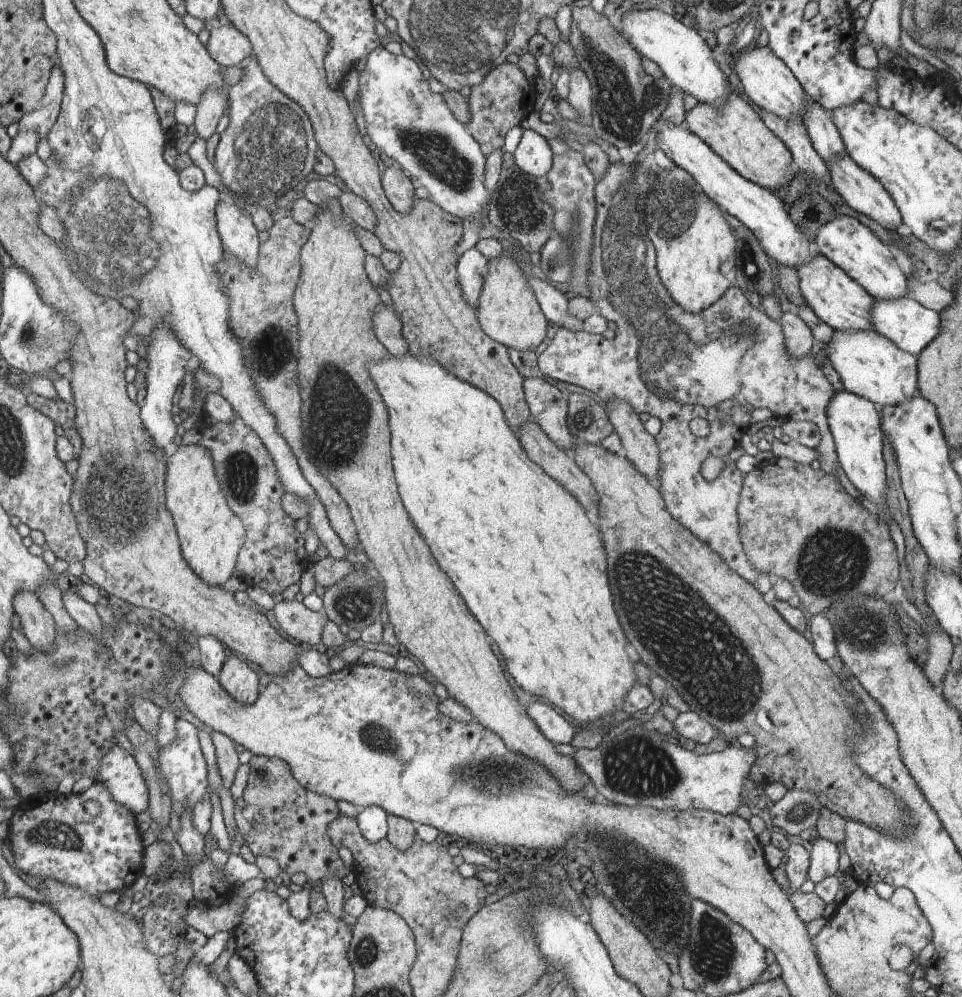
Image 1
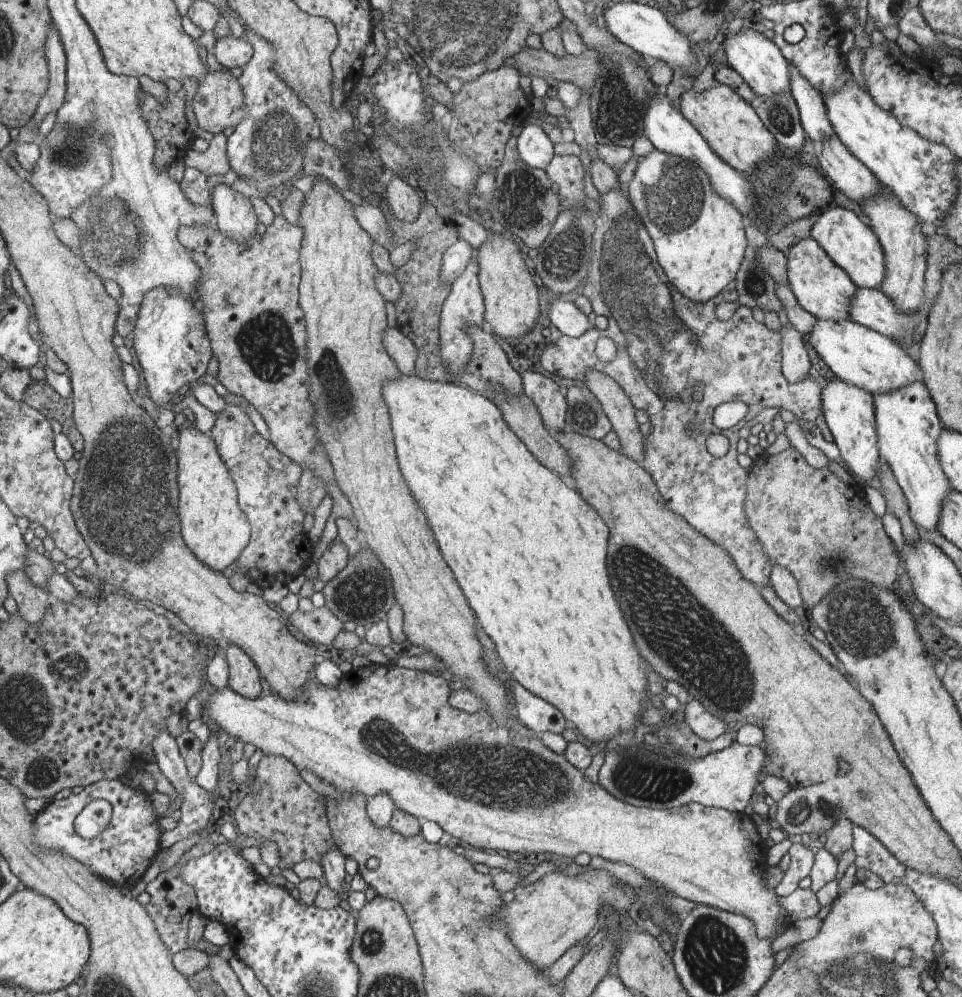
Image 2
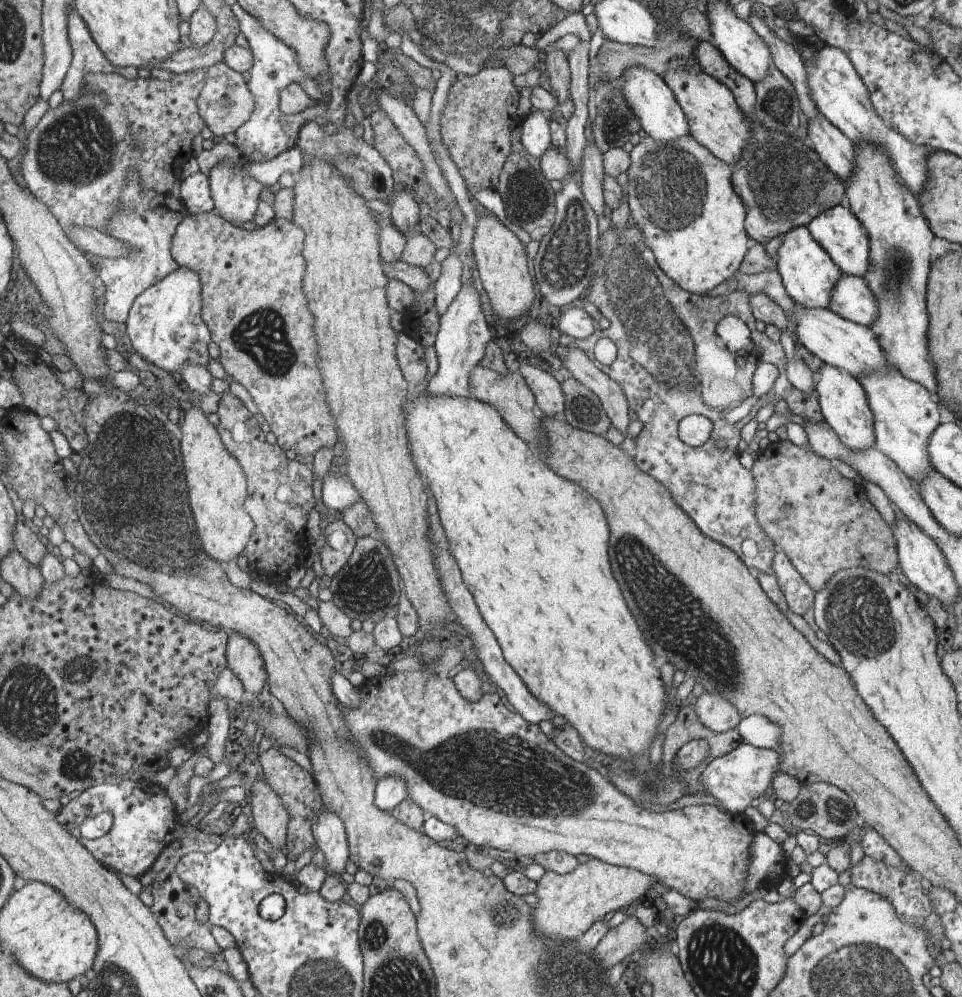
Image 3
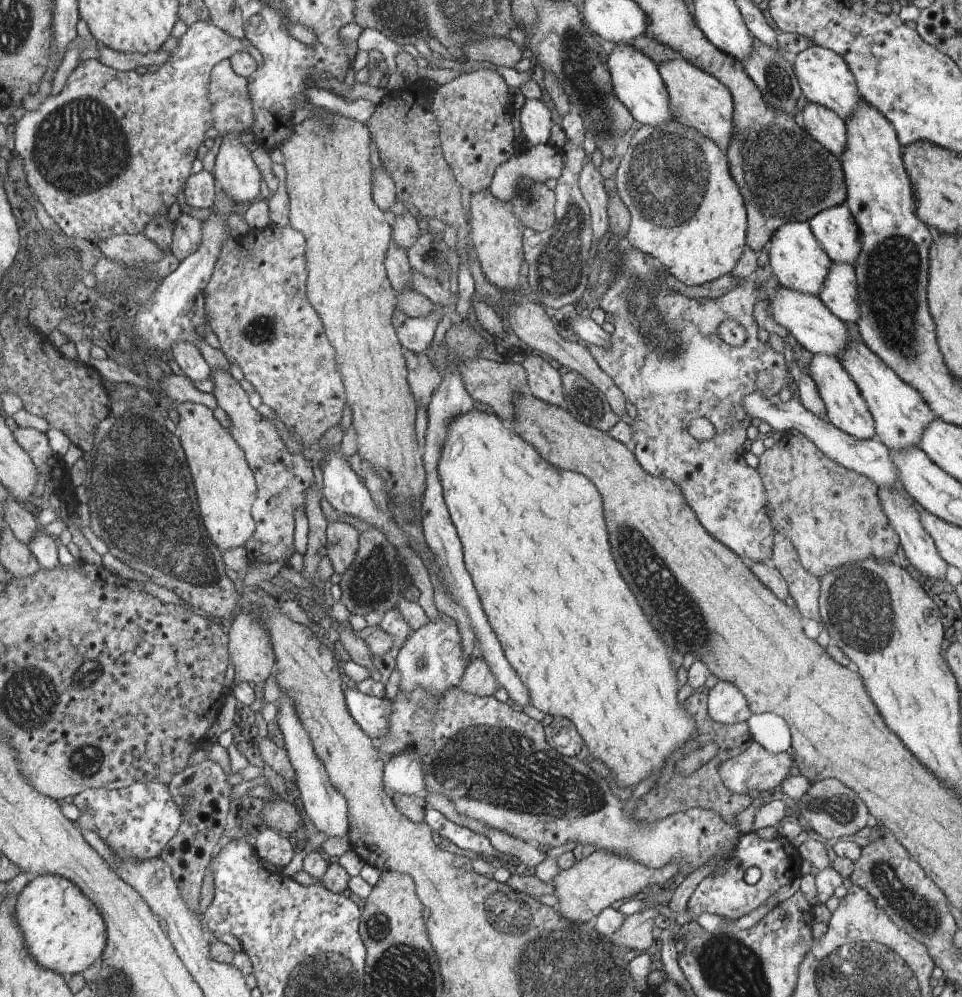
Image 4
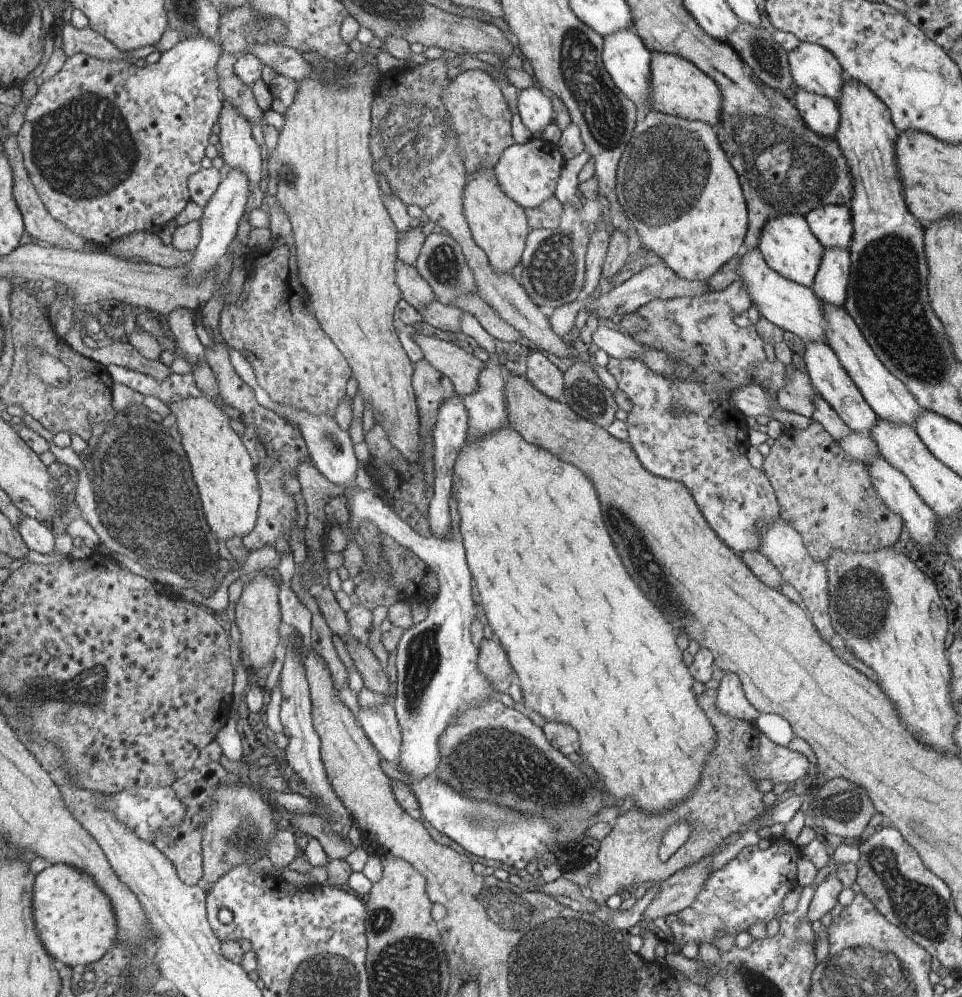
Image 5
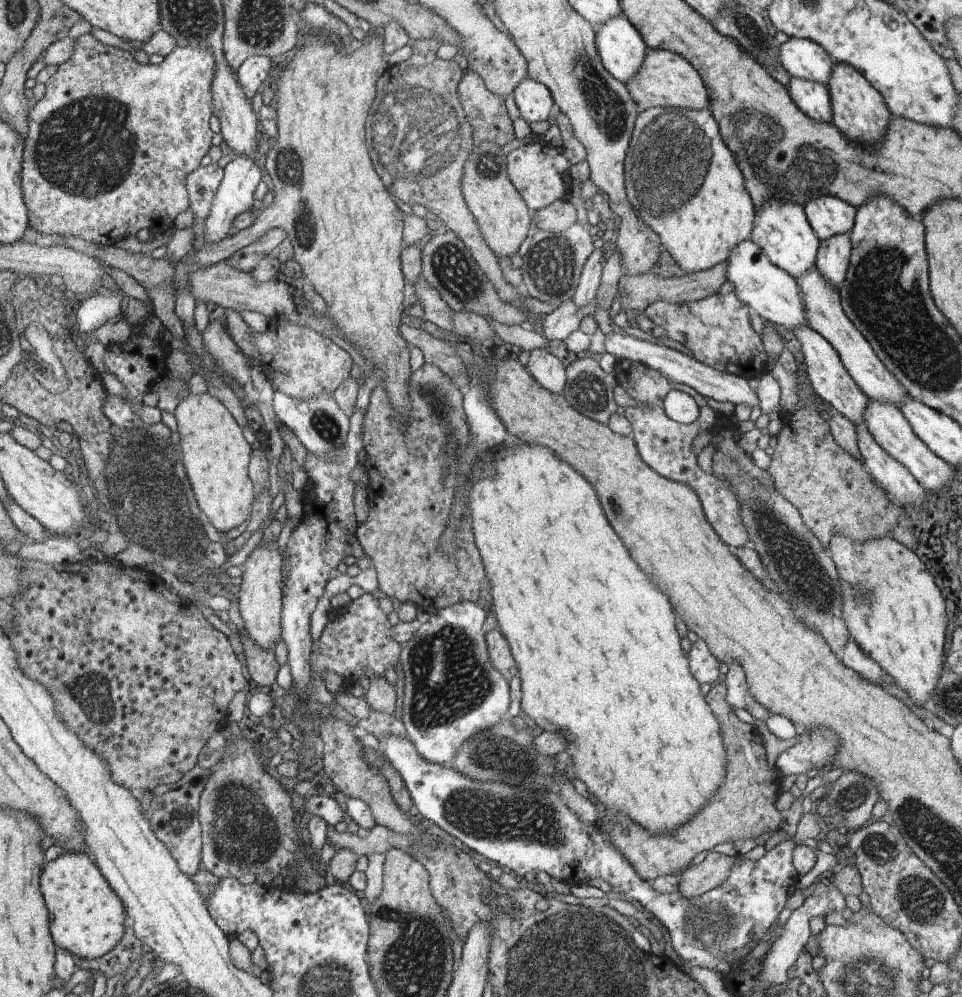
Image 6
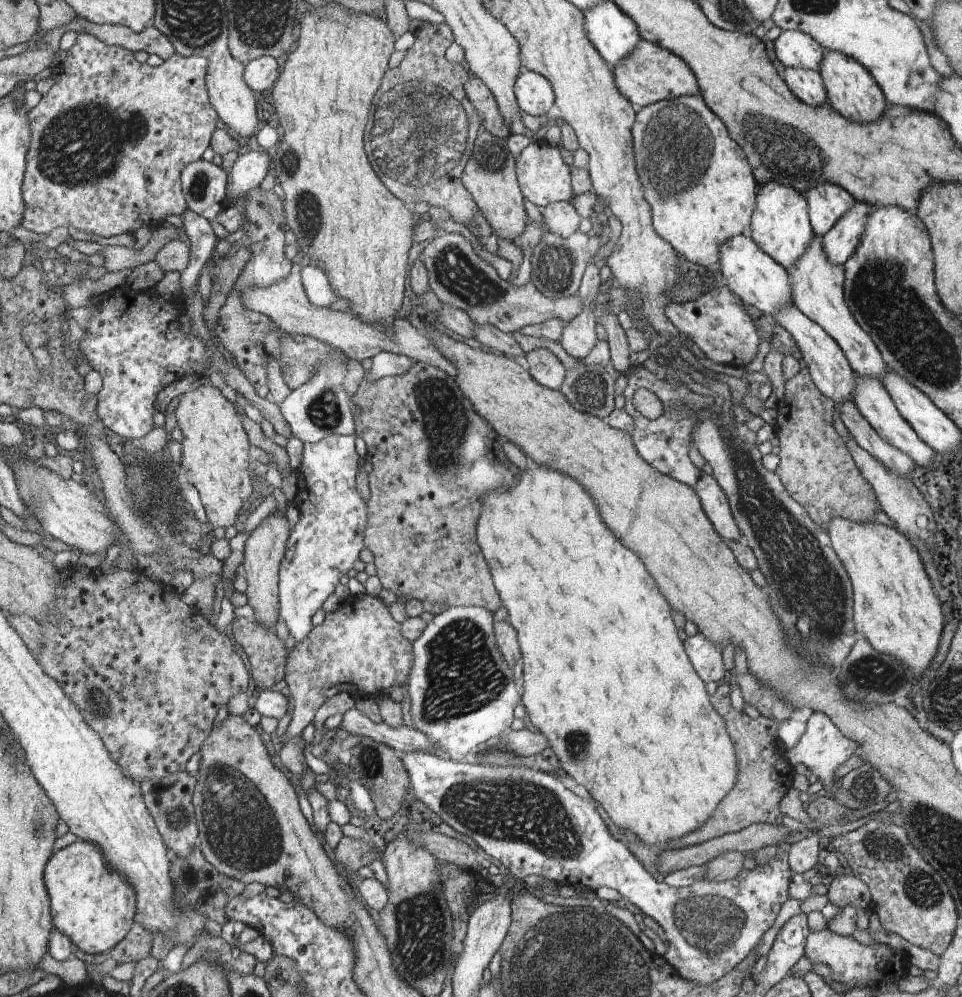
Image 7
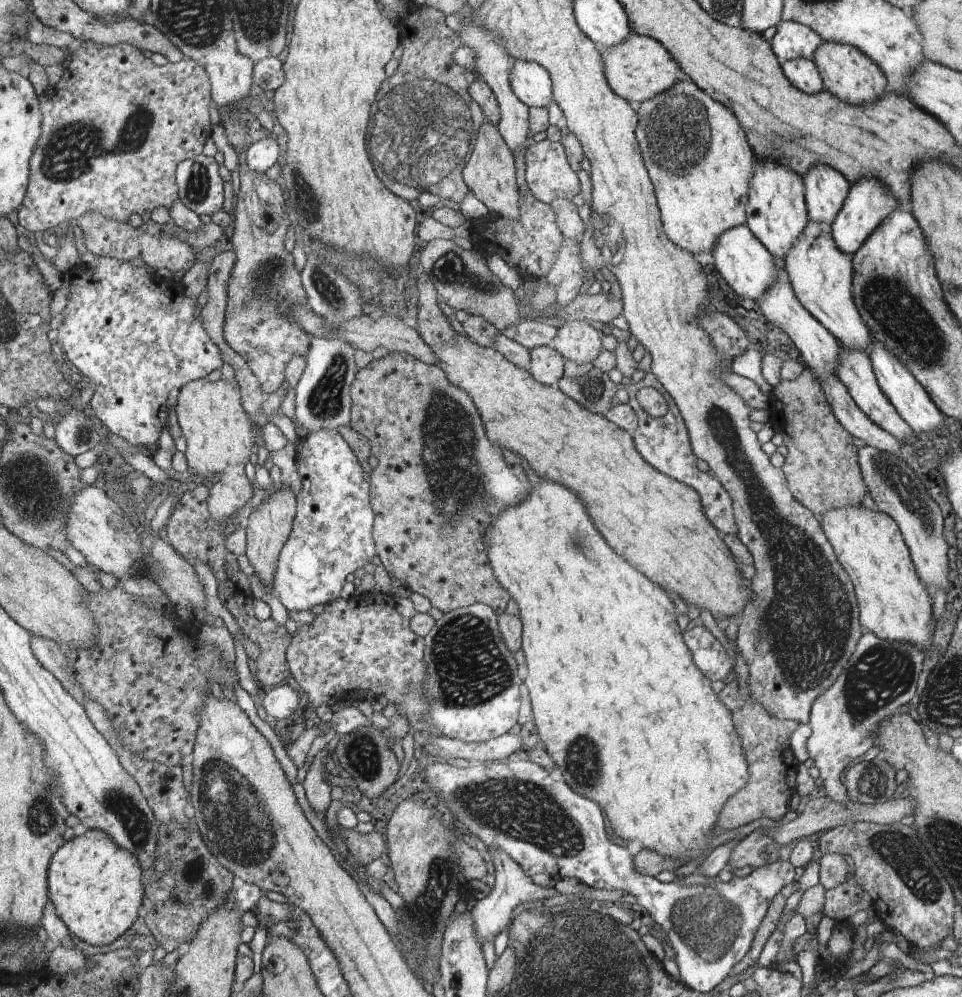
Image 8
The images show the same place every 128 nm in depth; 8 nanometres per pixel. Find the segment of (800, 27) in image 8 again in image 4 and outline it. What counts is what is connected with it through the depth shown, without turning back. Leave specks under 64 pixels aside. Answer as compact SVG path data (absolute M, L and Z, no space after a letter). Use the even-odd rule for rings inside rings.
M813 45L795 54L794 70L799 88L810 103L828 108L845 123L857 114L863 98L859 94L855 77L842 56L828 48Z

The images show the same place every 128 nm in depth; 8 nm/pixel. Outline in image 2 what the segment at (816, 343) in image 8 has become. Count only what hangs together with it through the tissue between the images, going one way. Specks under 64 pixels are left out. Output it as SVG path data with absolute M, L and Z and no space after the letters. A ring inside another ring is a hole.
M840 378L827 380L822 391L822 412L838 446L842 460L846 462L849 472L868 484L878 474L880 455L877 447L876 419L873 395L864 388L848 384Z

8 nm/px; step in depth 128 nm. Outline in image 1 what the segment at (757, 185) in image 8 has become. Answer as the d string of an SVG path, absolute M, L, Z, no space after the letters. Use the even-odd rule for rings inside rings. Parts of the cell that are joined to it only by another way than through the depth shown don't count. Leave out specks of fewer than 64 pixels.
M820 253L813 255L812 260L798 266L795 271L805 304L812 308L812 312L815 312L822 322L834 330L873 330L870 310L874 297L826 256Z

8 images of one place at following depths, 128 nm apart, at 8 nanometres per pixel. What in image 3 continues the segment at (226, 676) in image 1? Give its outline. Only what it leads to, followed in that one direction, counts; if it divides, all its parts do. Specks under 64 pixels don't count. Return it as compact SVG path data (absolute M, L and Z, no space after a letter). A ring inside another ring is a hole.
M232 631L228 643L228 669L244 686L247 695L252 697L262 692L266 684L266 662L262 662L263 653L254 641L243 633Z

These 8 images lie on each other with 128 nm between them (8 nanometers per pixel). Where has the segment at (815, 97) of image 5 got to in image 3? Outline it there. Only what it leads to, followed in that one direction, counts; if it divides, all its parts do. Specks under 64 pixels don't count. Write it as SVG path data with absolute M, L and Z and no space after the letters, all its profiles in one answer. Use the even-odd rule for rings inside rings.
M818 114L814 120L808 120L808 136L820 160L840 180L848 182L856 168L856 153L850 138L822 114Z

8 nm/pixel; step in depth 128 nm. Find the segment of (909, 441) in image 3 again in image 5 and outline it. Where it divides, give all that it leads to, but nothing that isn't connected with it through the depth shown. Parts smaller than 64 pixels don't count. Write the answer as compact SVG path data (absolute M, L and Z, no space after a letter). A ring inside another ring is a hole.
M820 300L820 304L824 310L824 322L826 322L826 326L824 326L826 342L832 347L840 364L859 388L866 402L876 412L877 418L894 422L894 424L910 424L914 428L916 416L924 410L918 406L916 398L912 396L906 385L884 366L879 356L876 356L856 326L856 322L852 320L852 316L846 312L844 307L832 306L822 300Z

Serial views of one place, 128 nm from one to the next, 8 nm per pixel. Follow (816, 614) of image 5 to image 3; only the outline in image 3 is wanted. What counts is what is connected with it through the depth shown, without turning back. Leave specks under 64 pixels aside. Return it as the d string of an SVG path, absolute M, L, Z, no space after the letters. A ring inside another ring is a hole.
M776 548L770 570L778 578L780 590L784 593L789 609L794 614L804 616L814 606L815 592L806 584L806 580L782 548Z

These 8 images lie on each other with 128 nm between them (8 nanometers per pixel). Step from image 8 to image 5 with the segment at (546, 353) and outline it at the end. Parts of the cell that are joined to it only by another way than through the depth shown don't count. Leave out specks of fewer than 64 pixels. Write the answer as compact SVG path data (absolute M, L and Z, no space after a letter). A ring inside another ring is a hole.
M540 351L526 354L525 376L534 386L554 400L559 400L563 393L563 372Z

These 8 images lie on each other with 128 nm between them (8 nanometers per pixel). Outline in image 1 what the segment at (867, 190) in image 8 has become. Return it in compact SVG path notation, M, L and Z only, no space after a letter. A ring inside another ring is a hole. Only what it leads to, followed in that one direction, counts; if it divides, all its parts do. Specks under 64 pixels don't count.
M906 297L896 300L876 300L872 304L872 328L882 336L892 340L901 351L918 356L940 332L939 312L924 308L916 300Z

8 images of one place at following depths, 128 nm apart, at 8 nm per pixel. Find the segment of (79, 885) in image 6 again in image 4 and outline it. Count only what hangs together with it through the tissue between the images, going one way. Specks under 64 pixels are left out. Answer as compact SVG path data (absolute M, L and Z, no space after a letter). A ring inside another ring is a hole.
M32 877L16 896L15 920L23 932L30 954L40 966L51 972L78 974L96 964L107 944L107 926L96 904L66 877Z

